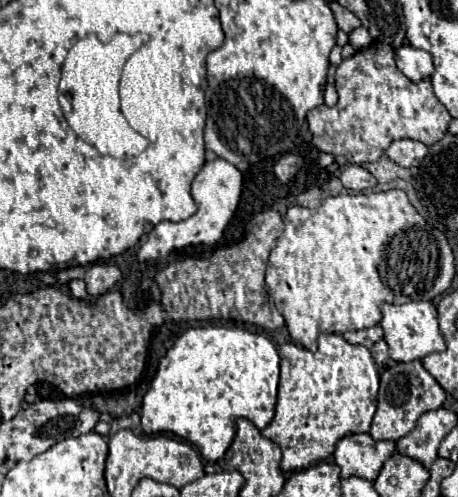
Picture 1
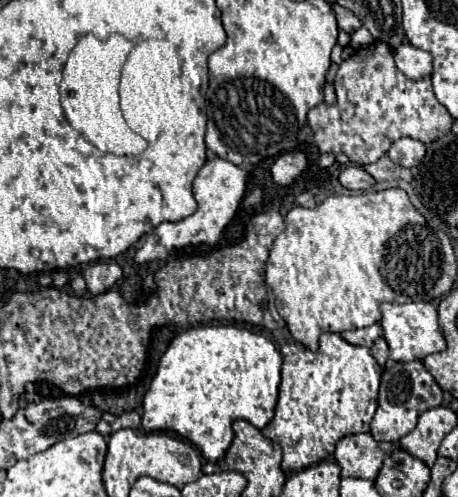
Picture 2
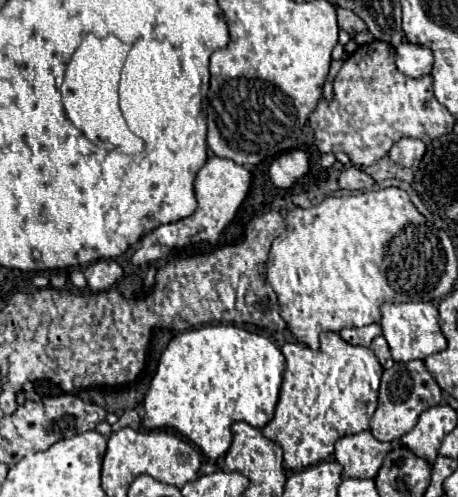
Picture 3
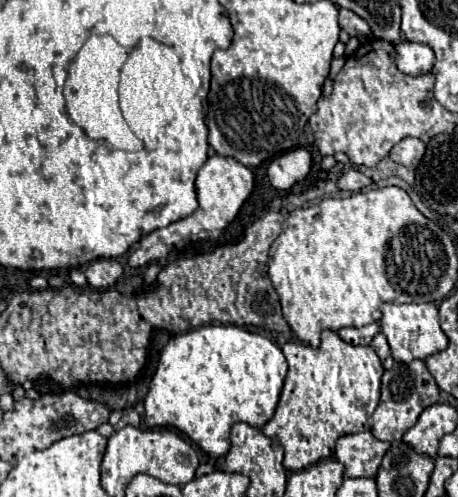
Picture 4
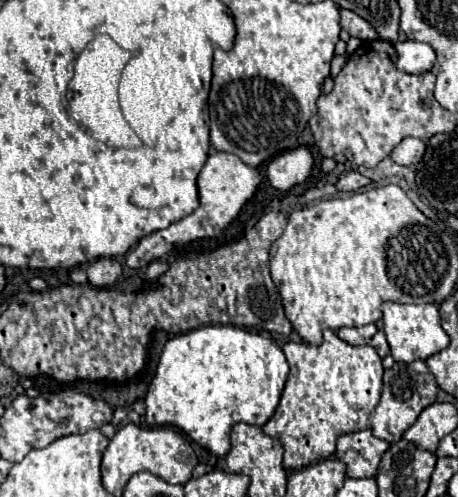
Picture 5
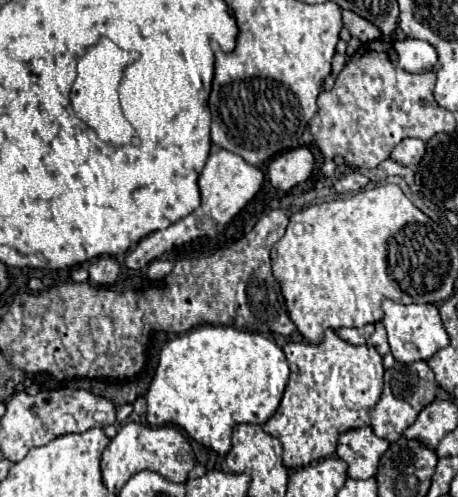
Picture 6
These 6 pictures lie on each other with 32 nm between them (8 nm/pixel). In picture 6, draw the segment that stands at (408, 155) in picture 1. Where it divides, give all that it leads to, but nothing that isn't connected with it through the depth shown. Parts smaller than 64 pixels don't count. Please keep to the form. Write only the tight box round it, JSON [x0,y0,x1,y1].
[390,138,424,166]

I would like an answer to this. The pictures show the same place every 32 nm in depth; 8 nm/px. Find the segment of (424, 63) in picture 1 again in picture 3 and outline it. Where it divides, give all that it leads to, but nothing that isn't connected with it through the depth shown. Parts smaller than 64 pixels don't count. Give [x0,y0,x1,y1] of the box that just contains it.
[396,42,434,78]

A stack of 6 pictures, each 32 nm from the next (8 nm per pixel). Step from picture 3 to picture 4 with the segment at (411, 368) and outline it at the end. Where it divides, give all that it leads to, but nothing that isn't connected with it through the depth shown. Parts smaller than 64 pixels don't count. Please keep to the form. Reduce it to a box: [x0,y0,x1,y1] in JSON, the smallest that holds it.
[370,360,440,442]

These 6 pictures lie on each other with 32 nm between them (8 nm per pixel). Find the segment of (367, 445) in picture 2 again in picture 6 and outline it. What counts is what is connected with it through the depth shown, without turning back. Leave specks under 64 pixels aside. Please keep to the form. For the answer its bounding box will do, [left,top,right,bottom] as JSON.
[336,428,390,478]

